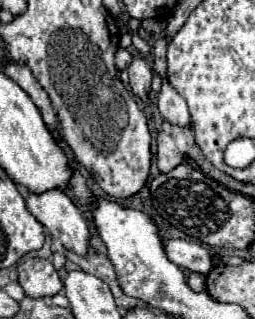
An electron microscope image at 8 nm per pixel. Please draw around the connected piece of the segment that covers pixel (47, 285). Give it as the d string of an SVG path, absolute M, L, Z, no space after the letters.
M27 258L19 264L19 284L31 298L55 296L63 290L63 282L49 260Z

